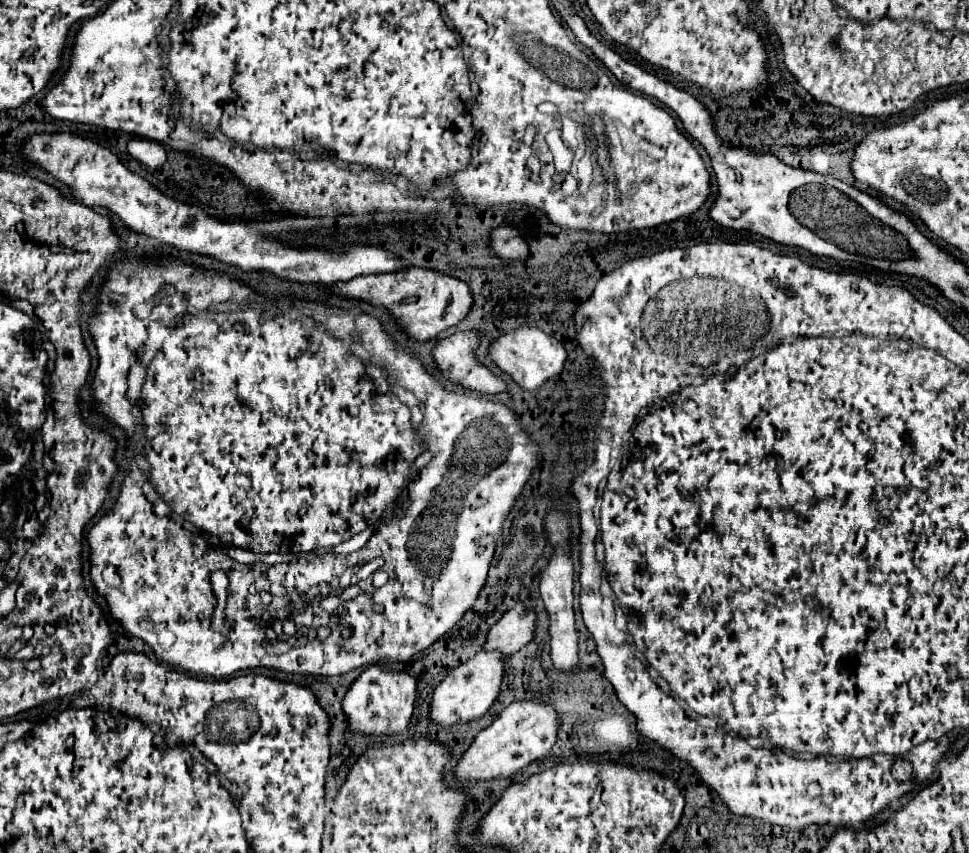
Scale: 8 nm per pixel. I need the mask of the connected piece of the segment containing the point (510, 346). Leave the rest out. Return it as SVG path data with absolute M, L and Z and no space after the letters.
M520 327L516 331L510 331L510 333L498 337L490 345L488 353L490 353L492 361L504 373L508 373L522 389L528 389L528 391L536 391L550 377L560 375L564 371L564 363L566 363L566 351L564 351L564 347L554 337L542 333L536 327Z

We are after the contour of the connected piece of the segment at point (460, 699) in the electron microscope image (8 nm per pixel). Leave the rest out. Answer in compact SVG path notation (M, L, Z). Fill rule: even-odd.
M480 651L460 667L456 667L444 681L436 687L432 695L432 705L430 705L430 715L432 721L440 725L454 725L454 723L466 723L472 719L482 717L492 703L496 701L500 693L504 677L504 655L500 651Z

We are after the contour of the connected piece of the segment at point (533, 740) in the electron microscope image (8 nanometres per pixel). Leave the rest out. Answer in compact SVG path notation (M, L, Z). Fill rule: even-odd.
M514 701L508 705L498 719L482 729L474 743L468 747L468 751L462 755L458 765L454 767L456 777L464 779L494 779L494 777L510 777L518 773L520 769L528 767L532 761L542 759L552 745L556 743L556 731L558 731L560 715L558 711L540 701Z

